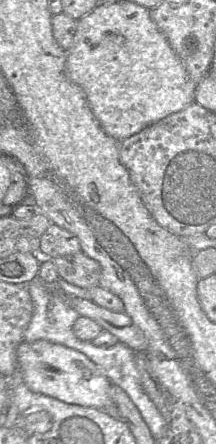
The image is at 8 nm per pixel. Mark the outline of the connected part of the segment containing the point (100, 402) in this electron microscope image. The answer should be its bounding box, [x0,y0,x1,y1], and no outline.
[17,340,112,409]

